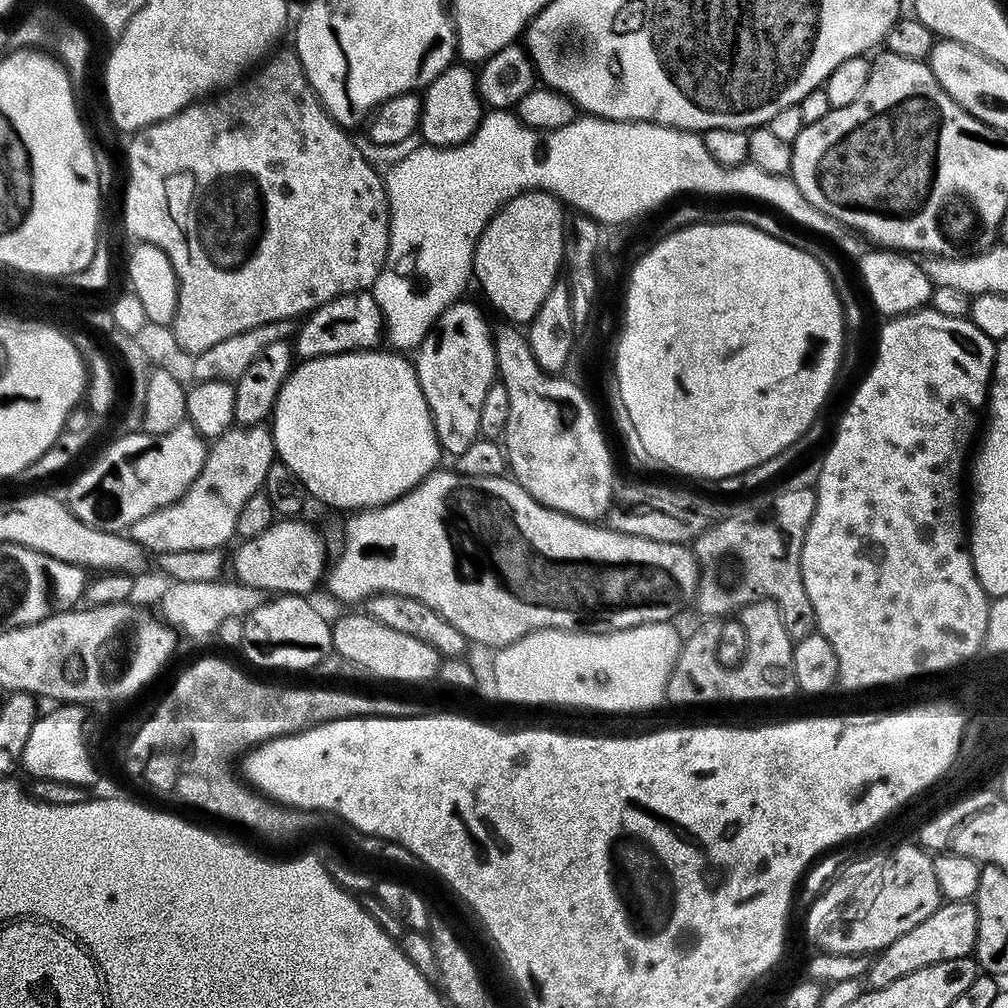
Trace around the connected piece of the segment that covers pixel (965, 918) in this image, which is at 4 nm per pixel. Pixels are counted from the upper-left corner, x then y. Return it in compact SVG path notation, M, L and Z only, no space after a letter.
M949 900L941 903L938 910L934 910L934 914L930 914L930 918L926 918L926 922L918 922L918 926L914 926L914 930L906 930L906 934L902 934L902 938L897 938L894 942L890 942L890 946L886 946L881 952L875 953L874 959L868 965L868 974L866 984L869 989L885 988L890 986L890 982L898 982L898 978L906 978L906 974L914 974L914 970L922 970L922 966L934 966L934 962L946 962L950 958L962 958L963 956L972 956L976 950L976 939L978 938L978 910L972 900L963 900L962 902L954 902Z

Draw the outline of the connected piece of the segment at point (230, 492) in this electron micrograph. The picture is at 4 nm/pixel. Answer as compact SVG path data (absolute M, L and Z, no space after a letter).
M255 424L249 428L243 426L228 428L226 434L211 441L206 462L202 466L202 474L194 478L194 482L182 494L182 498L178 498L170 506L162 506L154 510L154 514L146 514L146 518L138 518L138 522L134 522L130 529L132 540L152 554L174 550L223 549L224 543L236 536L236 523L242 506L246 506L246 501L254 498L254 494L263 489L266 470L270 470L276 459L276 443L272 437L271 427Z

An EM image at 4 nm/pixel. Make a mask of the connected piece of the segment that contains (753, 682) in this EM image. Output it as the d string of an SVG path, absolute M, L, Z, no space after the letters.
M756 600L739 609L740 624L744 627L744 636L748 639L748 657L737 668L723 668L716 657L716 647L720 644L720 624L716 618L708 618L704 625L683 641L680 656L672 667L668 679L667 703L672 704L708 704L711 700L780 700L783 696L797 695L798 689L792 669L792 650L794 641L786 630L780 607L773 600Z

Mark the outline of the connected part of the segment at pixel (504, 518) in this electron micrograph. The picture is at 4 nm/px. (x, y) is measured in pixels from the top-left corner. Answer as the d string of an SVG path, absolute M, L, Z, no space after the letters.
M455 470L429 472L425 480L405 494L398 496L394 502L382 504L378 508L357 511L344 524L344 545L340 553L335 553L330 567L326 572L326 588L336 600L344 604L366 602L375 593L389 592L402 594L436 609L450 626L454 626L469 641L485 644L491 650L505 648L523 636L532 632L540 632L543 628L557 628L560 632L617 632L643 624L663 624L671 621L684 607L691 605L696 599L696 588L700 584L700 565L696 553L691 547L670 542L654 542L650 538L631 536L616 532L607 526L597 526L595 523L579 520L559 512L553 508L542 506L514 479L507 475L491 476L490 478L474 478L462 476Z

